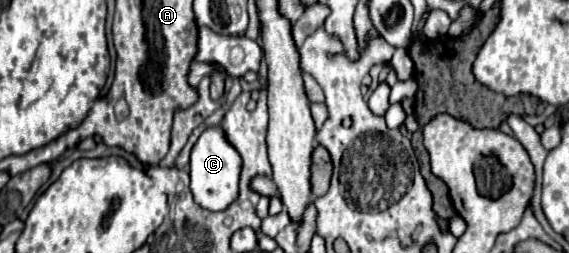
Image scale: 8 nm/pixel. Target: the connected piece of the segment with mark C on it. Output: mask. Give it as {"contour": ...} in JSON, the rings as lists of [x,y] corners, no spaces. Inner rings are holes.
{"contour":[[[220,126],[206,128],[190,152],[190,190],[194,194],[194,200],[202,208],[208,208],[214,212],[228,208],[228,204],[236,200],[240,164],[242,164],[242,158],[238,150],[226,140],[226,132]]]}

